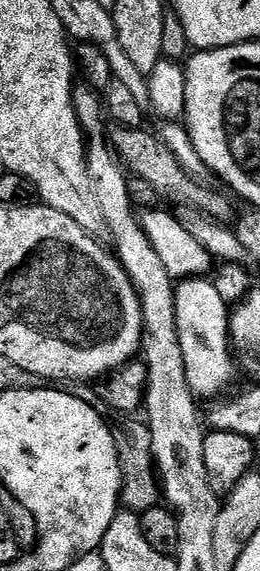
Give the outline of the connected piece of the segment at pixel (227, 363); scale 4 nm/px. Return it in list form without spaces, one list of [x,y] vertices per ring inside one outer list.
[[[203,277],[178,282],[175,287],[175,317],[183,365],[187,369],[187,385],[191,385],[194,396],[201,401],[213,401],[224,396],[221,394],[233,383],[235,356],[229,337],[231,307],[223,297],[219,297],[216,282]]]

